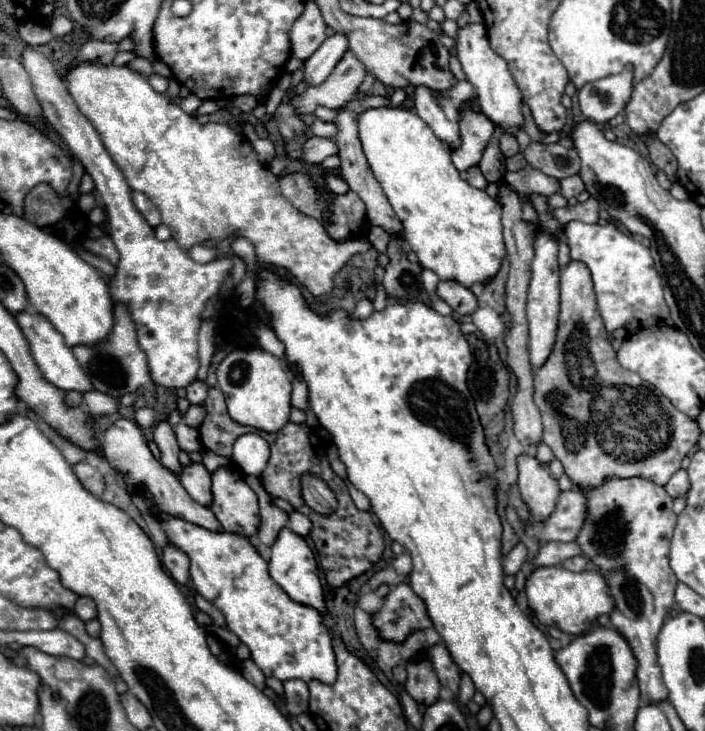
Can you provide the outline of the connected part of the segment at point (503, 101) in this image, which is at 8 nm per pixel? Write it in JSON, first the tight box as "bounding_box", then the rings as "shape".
{"bounding_box":[455,23,523,133],"shape":[[[467,23],[465,27],[461,27],[457,31],[455,43],[457,43],[457,57],[463,65],[467,81],[477,89],[481,111],[495,125],[501,125],[507,133],[515,133],[515,129],[523,125],[523,115],[521,115],[521,101],[523,99],[521,99],[521,93],[509,73],[507,63],[491,49],[485,25],[483,23]]]}

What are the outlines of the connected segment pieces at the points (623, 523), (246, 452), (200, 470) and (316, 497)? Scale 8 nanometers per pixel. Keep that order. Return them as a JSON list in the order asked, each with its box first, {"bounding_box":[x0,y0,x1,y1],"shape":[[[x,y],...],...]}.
[{"bounding_box":[575,479,677,703],"shape":[[[605,479],[597,487],[579,489],[585,495],[587,519],[575,539],[583,555],[605,577],[609,595],[615,603],[611,611],[611,625],[625,635],[637,661],[637,679],[641,697],[647,703],[667,699],[667,689],[661,681],[657,665],[655,639],[665,623],[667,613],[675,601],[677,577],[669,567],[669,543],[677,515],[673,513],[673,499],[665,487],[649,483],[649,479]]]},{"bounding_box":[231,433,269,475],"shape":[[[257,433],[241,435],[233,445],[231,461],[241,467],[245,475],[261,475],[269,461],[269,445],[267,441]]]},{"bounding_box":[177,463,211,505],"shape":[[[189,463],[177,475],[185,491],[201,505],[211,505],[211,475],[203,463]]]},{"bounding_box":[301,475,337,515],"shape":[[[303,475],[301,483],[303,483],[301,485],[303,487],[303,499],[313,511],[327,515],[335,509],[335,505],[337,505],[335,495],[321,479],[317,479],[313,475]]]}]

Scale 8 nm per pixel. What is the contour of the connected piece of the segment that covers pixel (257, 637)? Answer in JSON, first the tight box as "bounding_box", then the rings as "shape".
{"bounding_box":[151,513,337,683],"shape":[[[151,513],[161,525],[161,529],[167,535],[167,543],[181,549],[189,555],[191,567],[191,585],[193,589],[203,595],[207,601],[213,601],[213,605],[225,615],[227,627],[249,647],[251,659],[257,663],[257,667],[269,677],[277,677],[279,681],[287,679],[301,679],[305,683],[309,681],[321,681],[321,683],[335,683],[337,681],[337,659],[333,651],[333,641],[329,627],[325,625],[321,613],[313,607],[305,607],[303,603],[293,603],[277,583],[273,583],[267,561],[259,555],[257,547],[251,543],[245,535],[229,535],[229,531],[205,531],[205,527],[197,527],[195,523],[189,523],[185,519],[177,519],[173,515],[165,513]]]}

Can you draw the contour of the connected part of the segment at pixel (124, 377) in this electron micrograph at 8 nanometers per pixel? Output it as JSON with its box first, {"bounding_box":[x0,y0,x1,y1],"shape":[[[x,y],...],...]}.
{"bounding_box":[71,303,155,409],"shape":[[[115,303],[113,319],[115,319],[113,329],[103,341],[95,343],[95,345],[75,345],[71,351],[77,357],[81,369],[85,371],[85,375],[89,377],[93,389],[103,391],[103,393],[119,399],[127,393],[133,393],[137,387],[145,387],[143,397],[139,397],[135,401],[135,409],[143,407],[143,405],[153,407],[155,405],[155,397],[153,397],[155,395],[155,383],[149,377],[147,359],[145,359],[145,353],[141,351],[141,347],[137,343],[137,333],[135,333],[133,319],[129,315],[127,307],[121,307],[121,303]]]}

